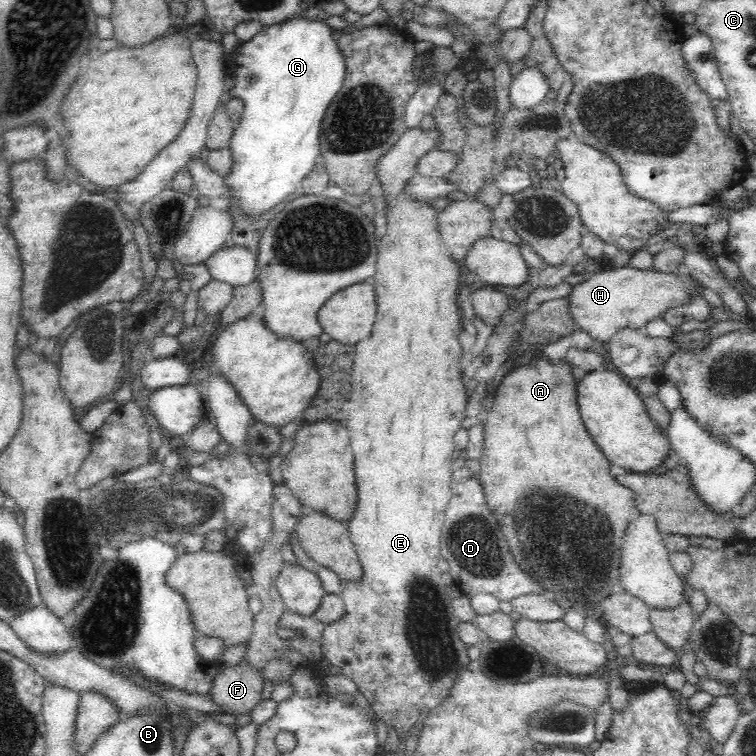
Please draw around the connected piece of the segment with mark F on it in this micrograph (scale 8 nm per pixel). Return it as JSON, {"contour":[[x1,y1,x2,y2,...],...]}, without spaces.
{"contour":[[242,661,236,666,220,670,212,681,212,686,208,689,207,696,222,713,230,714,233,717,244,716,244,714,249,715,257,705,257,702,260,702,263,683,259,669,250,668,248,664]]}

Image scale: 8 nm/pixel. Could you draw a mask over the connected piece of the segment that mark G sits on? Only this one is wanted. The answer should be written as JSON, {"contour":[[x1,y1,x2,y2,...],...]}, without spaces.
{"contour":[[305,18,293,22,282,22,266,26,261,32,258,32,252,40,248,42,239,43,239,45,225,57,225,71,227,75,233,77,232,86,225,87,225,92,229,94,229,98,239,98,243,102,243,115,239,122,236,124,234,132,232,133,229,142,229,151,232,155,232,170,230,174,224,177,225,188,229,192,229,198,223,201,223,197,218,200,223,204,227,203,230,206,235,206,241,210,241,214,245,218,258,218,260,214,272,210,284,202,286,198,294,194,299,185,302,184,304,178,313,170,320,157,319,138,321,132,321,126,323,124,323,116,326,109,332,99,336,96,338,90,342,86,345,64,343,61,342,53,336,48,336,38,334,36,335,30,330,29,328,25,324,24,324,20,321,22,311,22]]}

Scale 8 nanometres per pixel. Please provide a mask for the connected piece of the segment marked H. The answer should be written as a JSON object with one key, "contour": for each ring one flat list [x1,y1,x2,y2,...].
{"contour":[[627,267,598,271,582,282,571,286,567,295,567,313,578,329,589,334,596,342,609,342,620,330,643,330,650,320,670,307,686,303,692,295,700,295,699,282,680,273,660,274,650,270]]}

